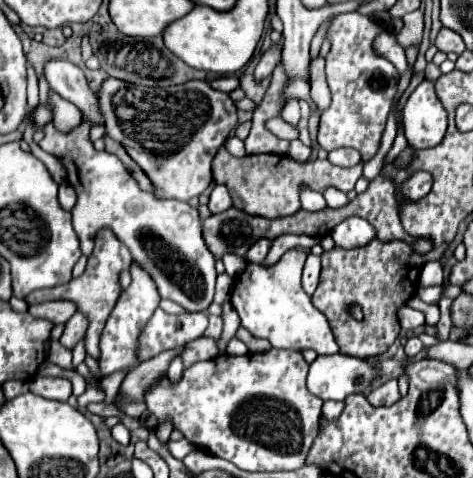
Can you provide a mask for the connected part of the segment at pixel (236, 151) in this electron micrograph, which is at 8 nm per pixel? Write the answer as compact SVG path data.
M230 137L224 145L228 149L228 153L232 153L234 157L244 157L246 151L244 151L244 141L240 141L238 137Z

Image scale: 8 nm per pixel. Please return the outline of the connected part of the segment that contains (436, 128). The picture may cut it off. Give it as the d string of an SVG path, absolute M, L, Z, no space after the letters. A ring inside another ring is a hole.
M424 79L404 107L406 137L444 137L446 111L434 93L434 83Z

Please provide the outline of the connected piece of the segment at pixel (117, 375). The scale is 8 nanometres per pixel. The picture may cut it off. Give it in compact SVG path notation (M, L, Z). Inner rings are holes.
M128 369L114 371L114 373L110 373L110 375L106 375L106 377L102 379L102 389L104 389L104 393L106 393L106 399L104 399L106 405L112 405L112 401L116 399L116 393L118 393L120 383L124 381L126 373L128 373Z

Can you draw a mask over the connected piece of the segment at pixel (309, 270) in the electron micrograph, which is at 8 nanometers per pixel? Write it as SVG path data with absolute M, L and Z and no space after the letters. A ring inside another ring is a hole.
M310 253L306 259L306 265L304 265L304 273L302 273L302 287L308 295L314 293L314 289L318 285L318 277L320 277L320 257Z

